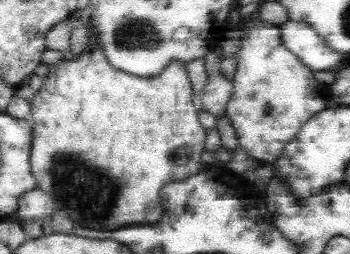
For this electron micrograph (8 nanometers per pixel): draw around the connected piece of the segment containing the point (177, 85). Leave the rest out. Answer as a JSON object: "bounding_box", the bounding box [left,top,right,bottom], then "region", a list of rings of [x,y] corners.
{"bounding_box":[29,17,208,229],"region":[[[85,17],[83,21],[85,27],[85,41],[81,53],[68,54],[66,58],[48,66],[49,71],[41,81],[41,87],[35,93],[31,103],[33,103],[31,113],[31,132],[29,163],[32,175],[37,181],[37,186],[49,197],[53,197],[57,211],[65,215],[74,222],[93,227],[93,229],[117,229],[119,225],[131,225],[131,223],[151,223],[160,216],[160,207],[158,202],[159,190],[169,183],[171,179],[185,179],[187,176],[196,175],[207,166],[203,162],[203,153],[205,153],[205,140],[208,137],[208,131],[201,126],[199,121],[199,109],[191,96],[193,95],[193,85],[187,74],[187,62],[181,58],[171,58],[155,75],[138,76],[117,69],[109,61],[107,52],[105,52],[105,42],[99,38],[97,25],[92,17]]]}

